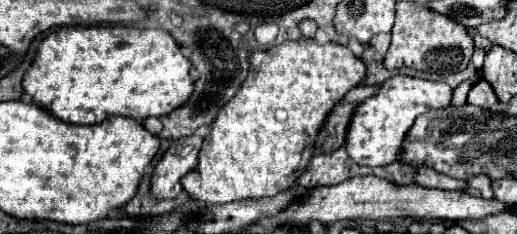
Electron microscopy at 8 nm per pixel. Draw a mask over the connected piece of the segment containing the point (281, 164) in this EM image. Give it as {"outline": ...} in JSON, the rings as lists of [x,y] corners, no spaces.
{"outline":[[[316,40],[284,42],[270,50],[254,50],[248,56],[252,76],[240,84],[236,96],[218,110],[212,132],[204,138],[198,164],[182,178],[182,188],[196,200],[206,204],[226,204],[242,198],[274,196],[284,188],[290,176],[302,172],[314,152],[316,132],[324,116],[342,100],[342,96],[358,86],[366,76],[366,66],[346,46],[338,42],[318,44]]]}

